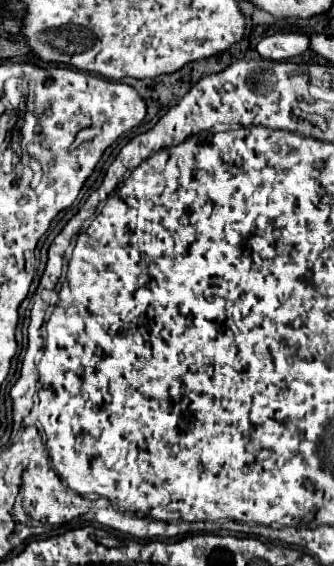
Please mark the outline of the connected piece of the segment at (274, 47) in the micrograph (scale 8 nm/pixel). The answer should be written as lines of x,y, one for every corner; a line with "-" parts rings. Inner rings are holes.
272,34
256,44
256,52
268,60
288,60
308,50
308,36
304,34

